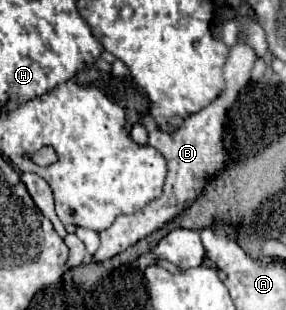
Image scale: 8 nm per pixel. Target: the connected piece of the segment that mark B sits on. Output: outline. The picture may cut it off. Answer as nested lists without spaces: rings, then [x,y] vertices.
[[[239,42],[237,46],[231,48],[227,64],[225,64],[225,90],[219,94],[219,98],[213,104],[209,104],[207,108],[189,116],[175,134],[165,134],[155,128],[149,128],[147,146],[153,146],[155,150],[159,150],[163,154],[163,158],[167,158],[167,178],[165,178],[163,194],[155,202],[149,202],[143,210],[137,210],[135,214],[121,214],[107,230],[99,232],[101,244],[99,244],[97,252],[93,254],[93,262],[109,260],[115,254],[125,252],[137,240],[163,228],[175,216],[183,214],[199,196],[203,196],[203,190],[209,180],[219,176],[219,172],[229,162],[229,154],[223,144],[223,122],[225,122],[227,110],[237,100],[241,88],[245,88],[245,84],[249,82],[255,58],[257,56],[255,56],[253,48],[247,46],[245,42]]]

